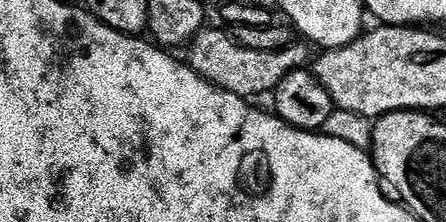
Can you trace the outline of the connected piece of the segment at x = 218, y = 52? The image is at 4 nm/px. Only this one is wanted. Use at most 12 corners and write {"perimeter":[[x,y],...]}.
{"perimeter":[[206,26],[187,63],[216,88],[242,98],[272,93],[310,63],[294,42],[251,50]]}

